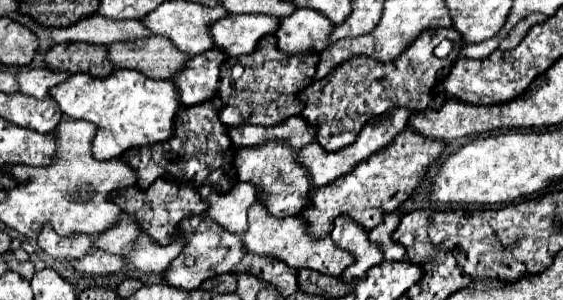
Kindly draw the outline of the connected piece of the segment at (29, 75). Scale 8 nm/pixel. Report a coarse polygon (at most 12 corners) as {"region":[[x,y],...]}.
{"region":[[50,69],[16,73],[20,93],[46,99],[48,89],[62,83],[68,73]]}

